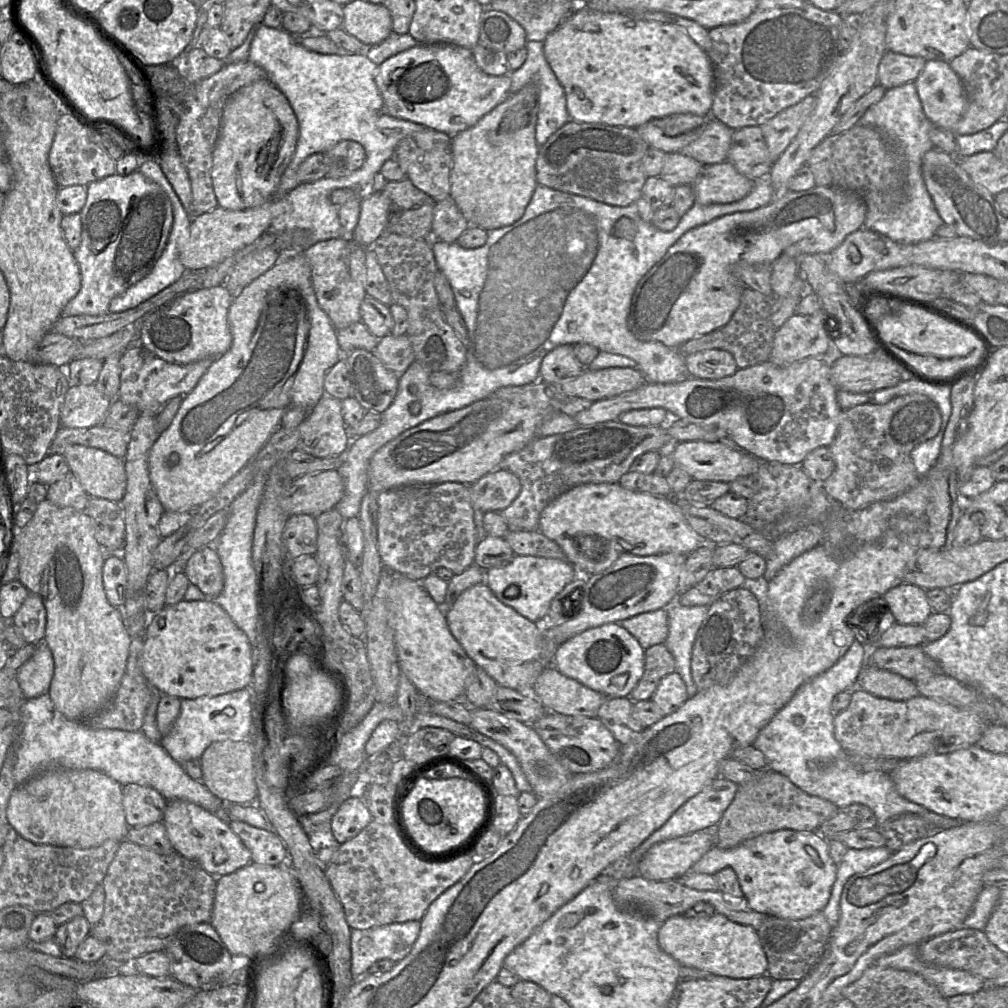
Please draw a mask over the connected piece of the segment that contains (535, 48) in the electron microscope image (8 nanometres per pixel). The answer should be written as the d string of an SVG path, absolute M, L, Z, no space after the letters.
M528 41L525 48L528 53L525 63L516 71L511 72L510 93L514 94L518 92L529 83L535 83L538 87L539 106L535 139L539 148L544 145L558 129L570 120L570 116L567 112L564 89L544 56L543 41Z

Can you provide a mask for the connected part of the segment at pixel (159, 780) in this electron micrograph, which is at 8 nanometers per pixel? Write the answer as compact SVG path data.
M48 693L24 701L18 713L19 731L11 744L16 762L13 777L16 785L25 783L41 771L62 768L92 769L103 772L120 785L138 784L158 791L167 801L185 800L215 813L222 801L202 783L191 779L160 743L149 740L141 731L95 729L84 721L66 718L54 706Z

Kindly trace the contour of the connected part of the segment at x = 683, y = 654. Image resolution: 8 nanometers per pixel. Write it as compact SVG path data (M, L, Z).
M673 603L666 608L669 632L663 643L675 660L675 672L683 679L689 698L699 690L692 678L691 659L697 632L705 619L709 606L685 607Z

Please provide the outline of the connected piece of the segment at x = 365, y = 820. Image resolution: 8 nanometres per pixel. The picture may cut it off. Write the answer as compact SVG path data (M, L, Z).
M351 796L332 817L332 834L339 844L343 844L357 836L372 820L372 815L362 799Z

